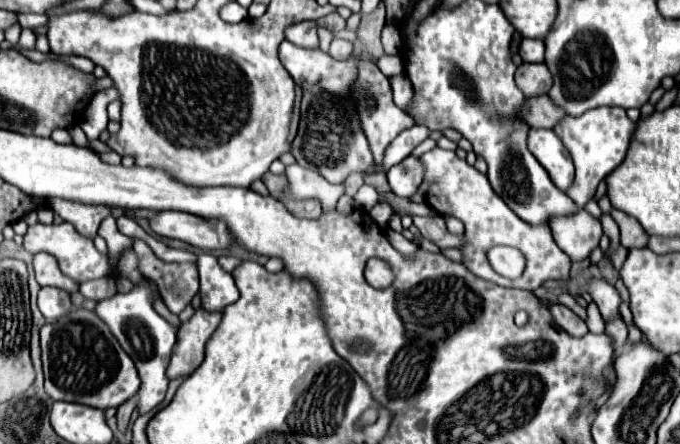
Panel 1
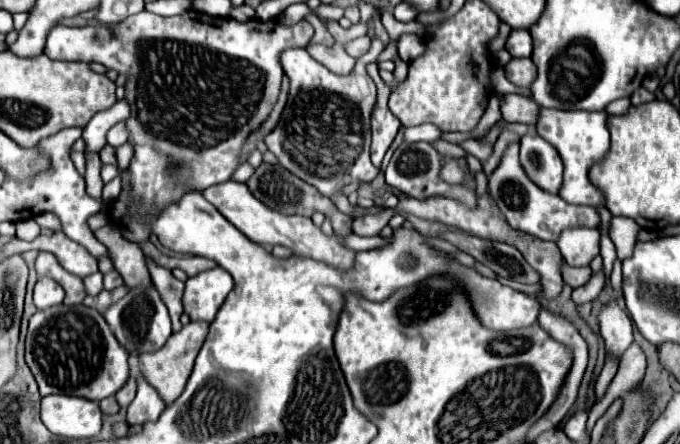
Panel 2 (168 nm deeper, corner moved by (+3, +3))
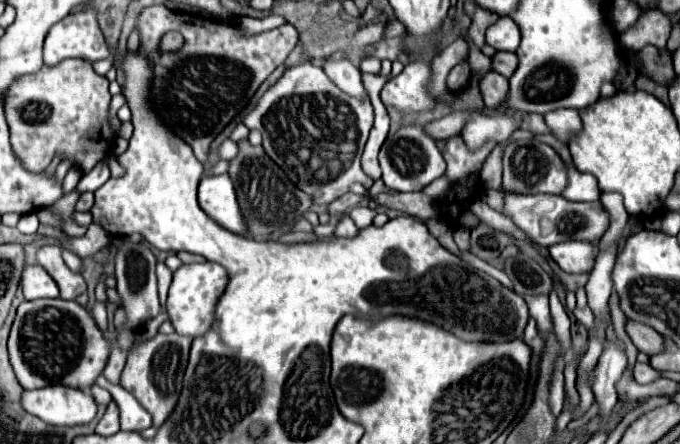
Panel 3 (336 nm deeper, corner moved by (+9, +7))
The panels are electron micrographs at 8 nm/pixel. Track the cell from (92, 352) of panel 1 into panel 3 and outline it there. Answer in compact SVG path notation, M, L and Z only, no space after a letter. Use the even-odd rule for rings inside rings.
M62 298L32 300L18 306L8 338L8 352L12 368L26 390L54 384L88 390L102 374L102 368L106 368L110 342L96 326L92 314L78 302Z

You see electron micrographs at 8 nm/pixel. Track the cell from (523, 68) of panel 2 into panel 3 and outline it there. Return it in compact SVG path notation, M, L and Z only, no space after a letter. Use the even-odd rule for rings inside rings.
M496 52L496 56L492 58L492 70L510 78L512 72L516 72L518 66L518 56L514 52Z

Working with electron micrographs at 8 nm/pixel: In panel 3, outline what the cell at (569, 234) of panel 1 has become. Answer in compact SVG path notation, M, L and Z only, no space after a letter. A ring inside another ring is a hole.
M566 240L550 246L552 260L568 274L588 272L594 266L594 248L584 240Z

